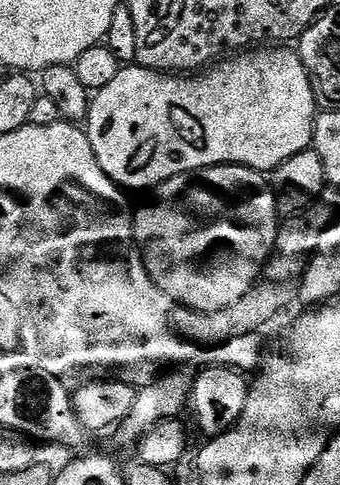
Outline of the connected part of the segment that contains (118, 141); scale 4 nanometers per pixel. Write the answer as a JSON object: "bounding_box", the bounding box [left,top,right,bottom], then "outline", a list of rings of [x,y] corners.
{"bounding_box":[84,46,319,193],"outline":[[[262,46],[257,50],[246,50],[241,54],[231,55],[221,62],[215,63],[213,67],[201,74],[167,74],[157,72],[155,68],[119,67],[116,78],[112,78],[112,82],[108,82],[108,86],[93,93],[90,113],[86,115],[84,121],[84,131],[85,139],[92,148],[92,154],[96,154],[96,161],[100,162],[100,166],[108,174],[108,178],[112,178],[119,188],[133,193],[132,191],[142,192],[145,188],[156,190],[161,184],[172,178],[200,172],[204,168],[215,168],[221,164],[239,164],[263,174],[273,173],[274,169],[280,167],[284,162],[288,162],[288,158],[307,151],[313,145],[314,122],[319,111],[319,106],[314,101],[312,82],[304,70],[304,62],[297,51],[290,46]]]}

